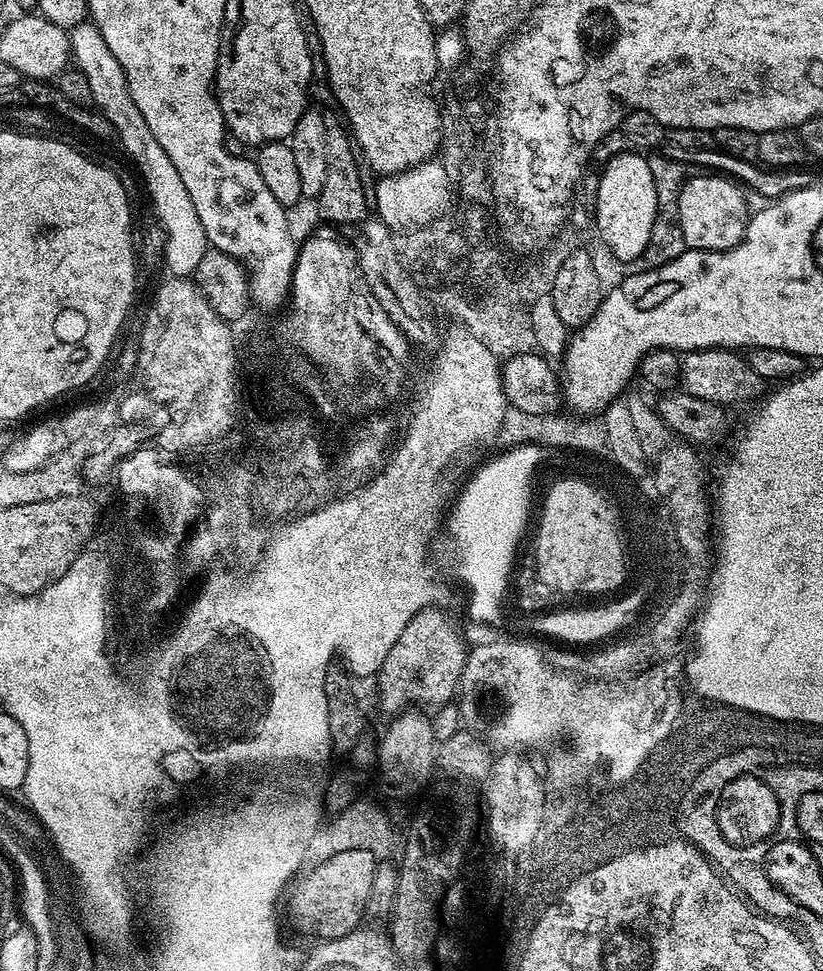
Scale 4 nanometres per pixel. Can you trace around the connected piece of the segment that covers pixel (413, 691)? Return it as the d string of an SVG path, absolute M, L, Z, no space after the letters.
M427 607L414 614L405 624L402 634L390 646L378 673L380 708L387 714L399 714L417 700L417 705L449 703L457 695L460 676L464 673L466 647L458 629L452 625L447 611Z

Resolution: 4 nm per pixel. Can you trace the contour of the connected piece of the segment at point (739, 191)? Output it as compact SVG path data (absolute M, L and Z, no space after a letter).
M724 174L693 175L682 186L678 223L689 249L702 252L726 252L740 243L748 228L750 213L744 197L745 189Z

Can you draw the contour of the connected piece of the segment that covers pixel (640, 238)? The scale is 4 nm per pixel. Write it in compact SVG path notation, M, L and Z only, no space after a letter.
M621 151L616 154L621 156L613 155L599 173L598 206L594 221L599 239L625 262L638 258L638 254L646 250L658 206L658 198L654 194L654 177L650 174L647 159L639 151L628 151L632 152Z

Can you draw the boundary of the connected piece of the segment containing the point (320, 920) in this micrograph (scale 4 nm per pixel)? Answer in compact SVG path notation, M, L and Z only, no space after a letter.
M366 849L343 850L334 854L328 862L317 869L305 871L292 896L292 920L304 932L320 936L321 941L337 940L361 927L360 919L365 919L370 882L374 882L377 857Z

